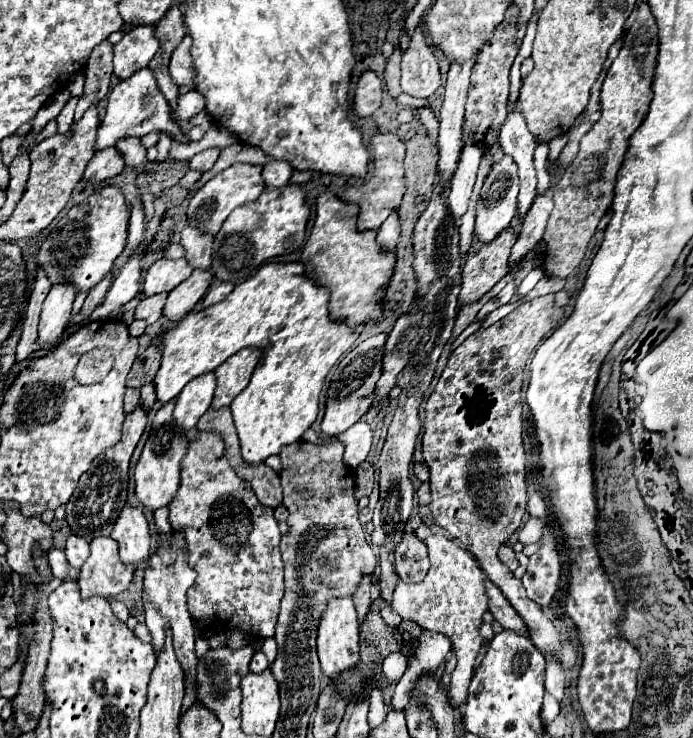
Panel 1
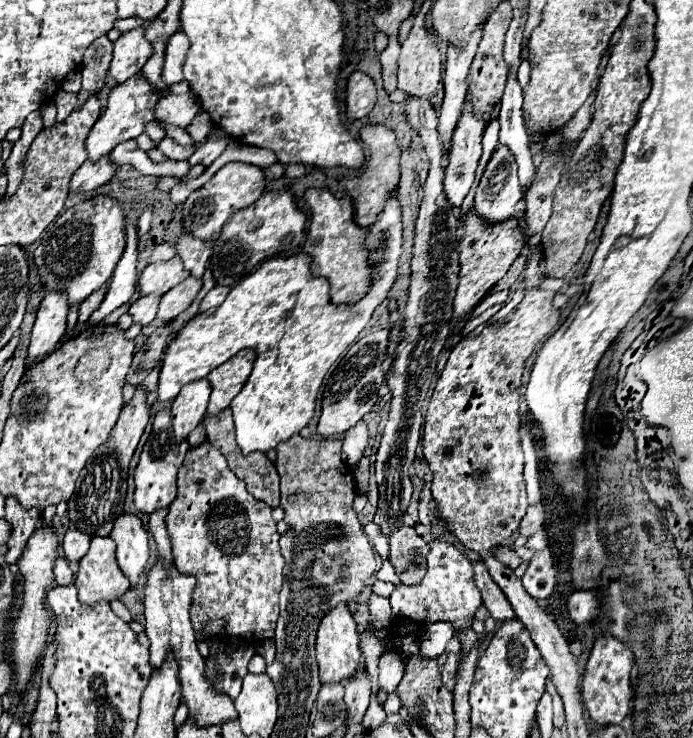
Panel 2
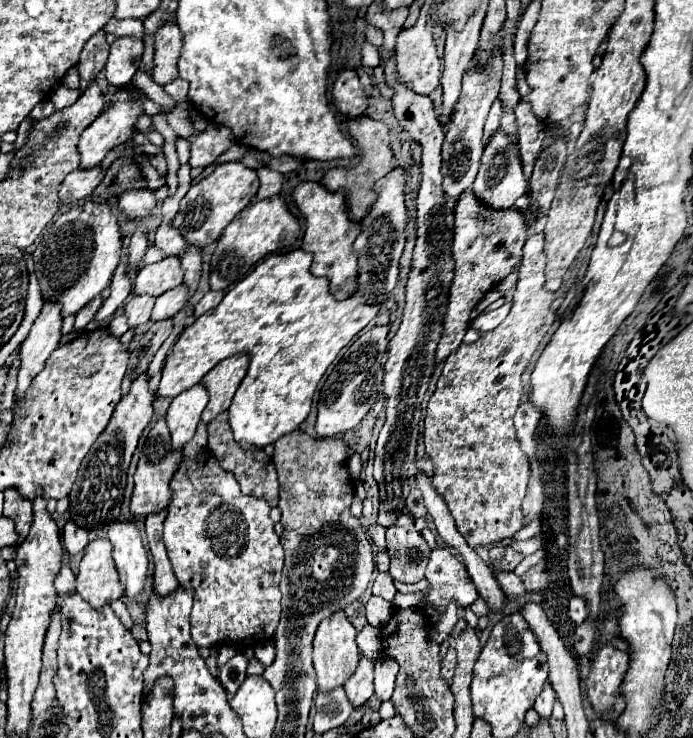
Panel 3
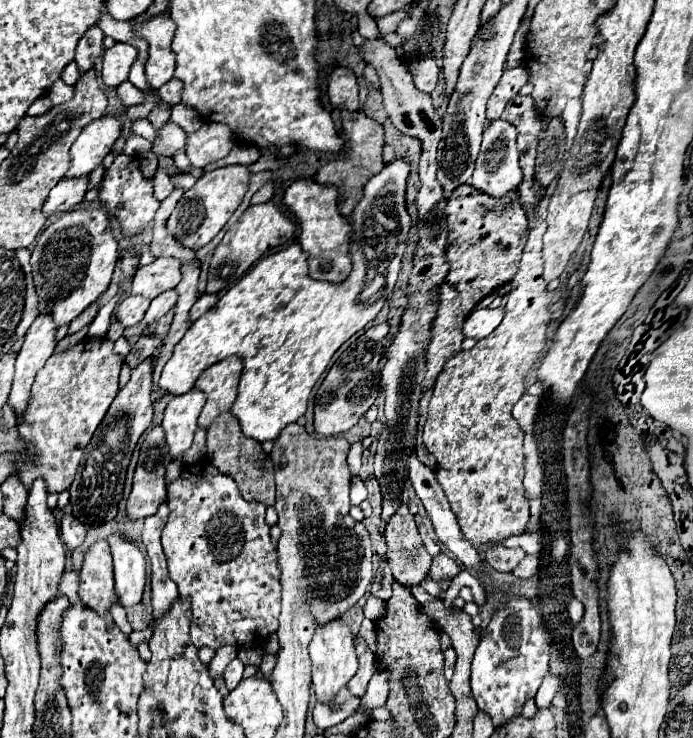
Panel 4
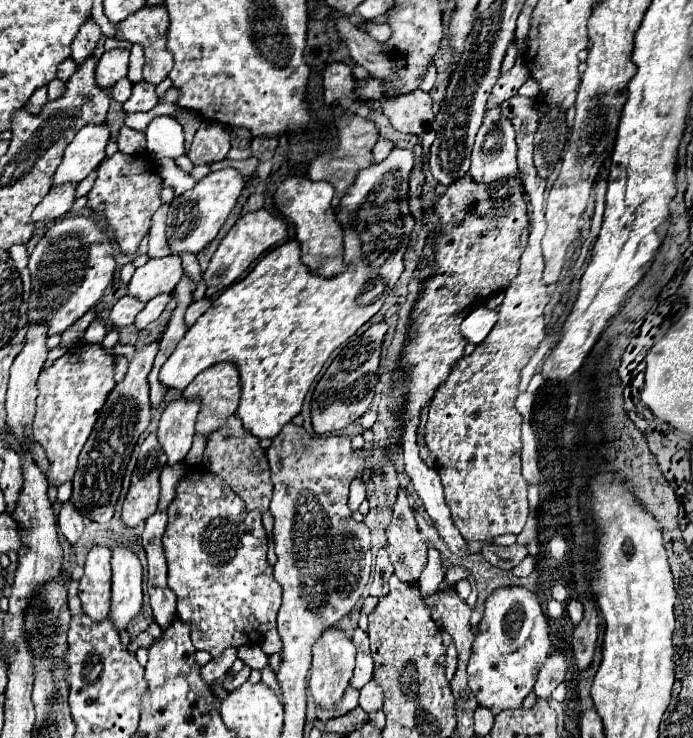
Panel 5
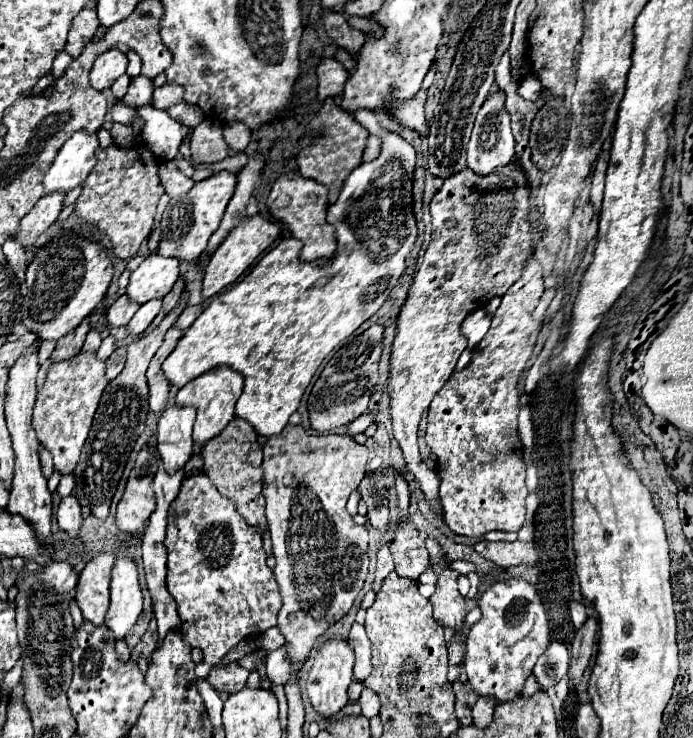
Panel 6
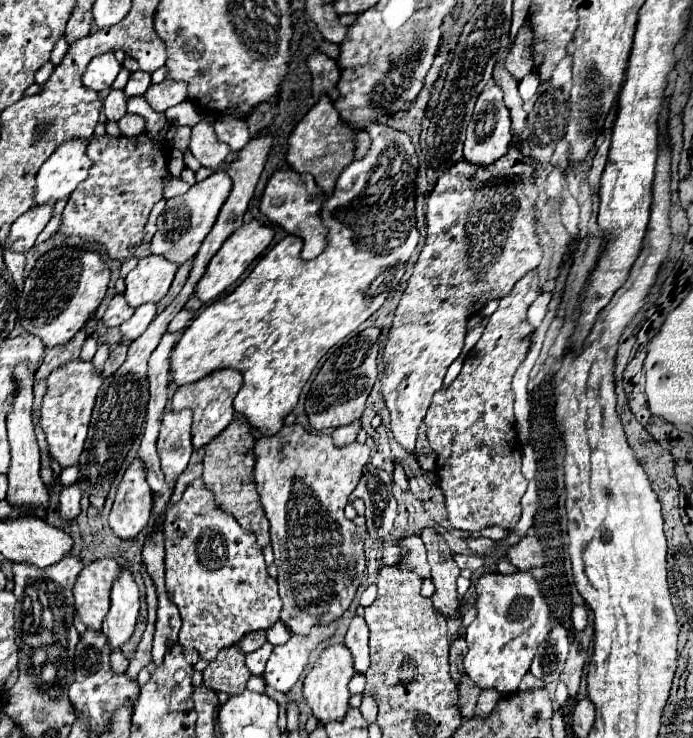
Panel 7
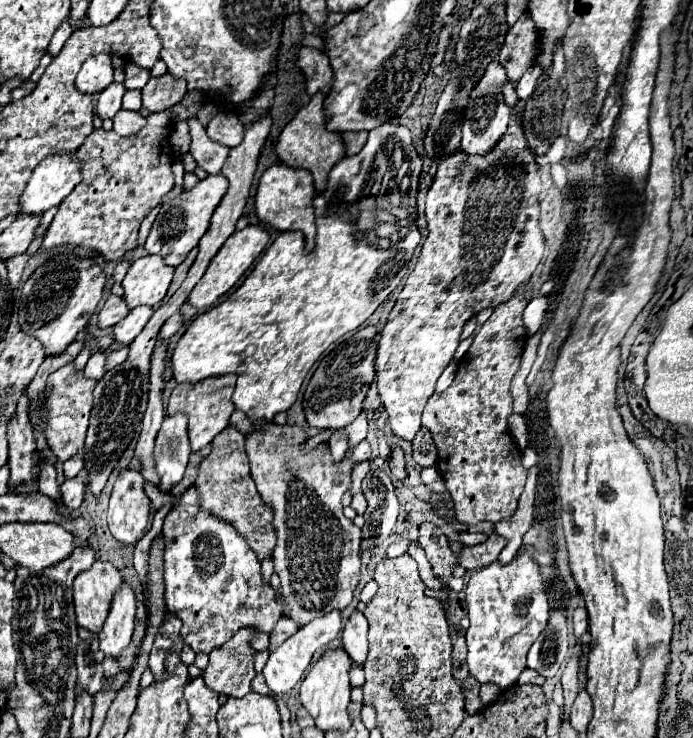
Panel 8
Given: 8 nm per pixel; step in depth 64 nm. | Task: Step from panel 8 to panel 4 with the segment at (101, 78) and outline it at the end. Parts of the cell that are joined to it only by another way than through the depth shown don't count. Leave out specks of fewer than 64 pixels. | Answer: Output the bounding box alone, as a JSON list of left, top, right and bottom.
[102,42,136,88]

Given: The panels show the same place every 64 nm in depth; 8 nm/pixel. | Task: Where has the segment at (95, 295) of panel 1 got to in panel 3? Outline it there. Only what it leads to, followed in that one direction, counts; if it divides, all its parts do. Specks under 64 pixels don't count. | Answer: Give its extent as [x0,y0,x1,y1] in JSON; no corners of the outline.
[74,296,102,330]

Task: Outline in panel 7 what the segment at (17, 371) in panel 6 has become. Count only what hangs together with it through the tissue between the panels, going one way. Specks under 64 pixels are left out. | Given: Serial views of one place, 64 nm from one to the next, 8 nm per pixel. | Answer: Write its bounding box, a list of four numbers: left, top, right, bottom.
[8,364,48,518]

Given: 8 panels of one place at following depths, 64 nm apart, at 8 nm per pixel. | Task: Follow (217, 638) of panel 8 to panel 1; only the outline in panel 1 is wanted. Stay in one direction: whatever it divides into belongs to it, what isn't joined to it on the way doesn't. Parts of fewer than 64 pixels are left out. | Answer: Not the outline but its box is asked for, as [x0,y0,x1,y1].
[170,432,284,638]

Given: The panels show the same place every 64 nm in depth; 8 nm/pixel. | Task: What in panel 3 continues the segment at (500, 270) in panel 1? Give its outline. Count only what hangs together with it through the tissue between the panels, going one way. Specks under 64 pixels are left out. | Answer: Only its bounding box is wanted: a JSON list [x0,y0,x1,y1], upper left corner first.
[434,192,528,364]

